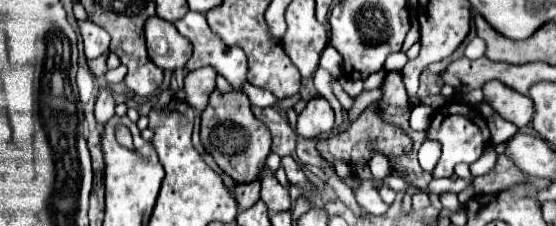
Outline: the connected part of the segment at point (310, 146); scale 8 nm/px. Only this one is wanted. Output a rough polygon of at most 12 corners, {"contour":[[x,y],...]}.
{"contour":[[298,139],[296,155],[300,163],[330,169],[318,151],[316,141]]}

